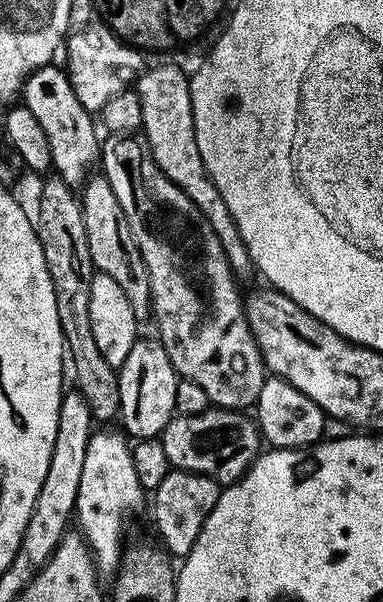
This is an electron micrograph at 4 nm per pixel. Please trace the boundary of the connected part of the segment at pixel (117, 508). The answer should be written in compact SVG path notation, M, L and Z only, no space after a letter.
M113 429L94 430L89 437L87 457L83 457L83 477L79 477L79 493L75 508L76 526L77 523L81 526L78 527L80 534L85 536L85 542L89 544L89 549L93 553L93 562L97 564L97 570L102 576L112 576L116 572L121 564L123 544L126 542L125 530L128 529L129 522L147 507L147 493L139 485L139 477L135 474L130 440L120 430L117 430L118 432L109 430Z

